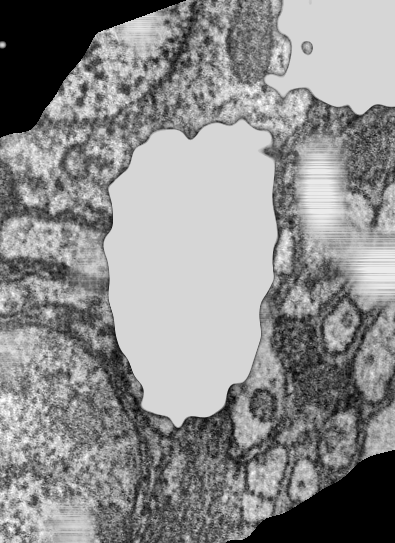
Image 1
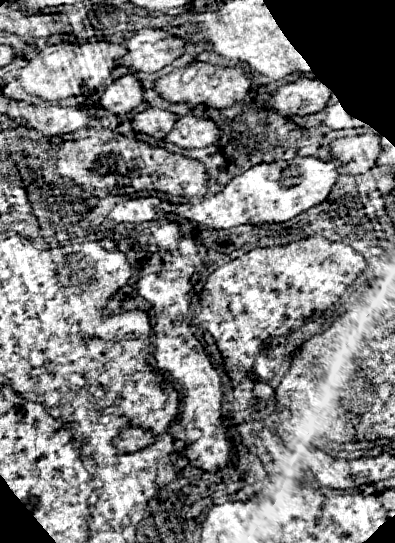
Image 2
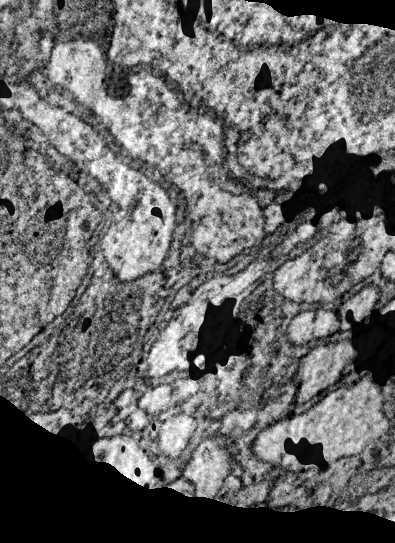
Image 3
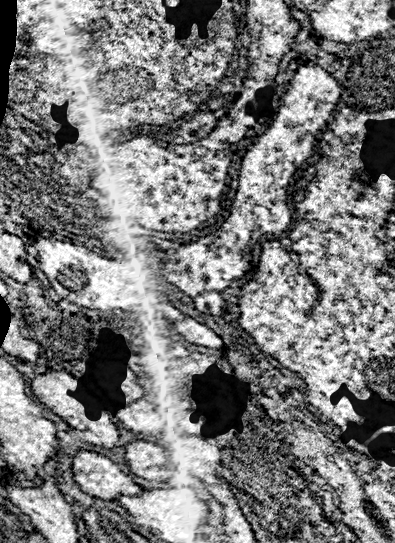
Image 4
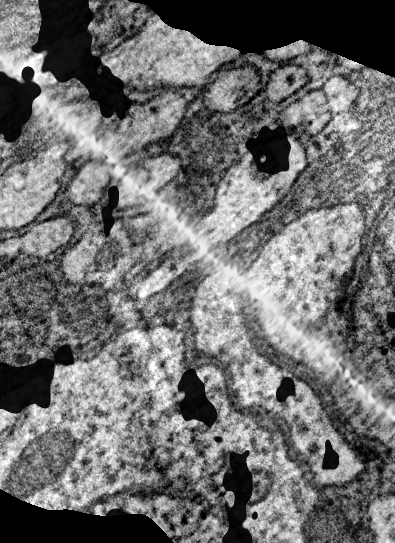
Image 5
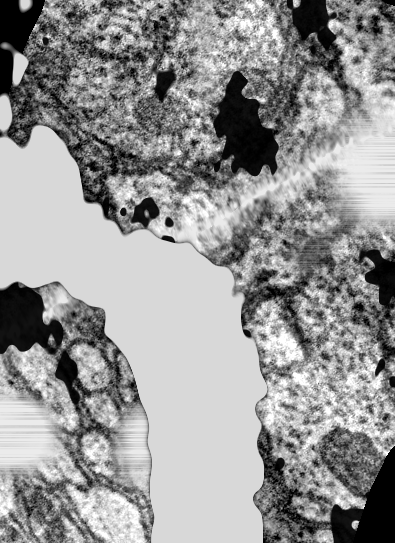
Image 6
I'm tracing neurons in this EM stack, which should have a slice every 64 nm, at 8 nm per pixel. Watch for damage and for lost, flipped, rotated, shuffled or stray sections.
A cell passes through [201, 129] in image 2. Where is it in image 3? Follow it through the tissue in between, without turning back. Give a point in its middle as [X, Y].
[307, 325]

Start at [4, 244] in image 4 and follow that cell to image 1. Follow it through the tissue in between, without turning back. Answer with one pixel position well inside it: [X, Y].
[264, 475]

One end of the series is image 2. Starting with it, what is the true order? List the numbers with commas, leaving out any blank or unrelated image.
2, 5, 1, 4, 6, 3

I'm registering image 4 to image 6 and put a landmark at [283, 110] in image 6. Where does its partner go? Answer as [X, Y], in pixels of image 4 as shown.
[247, 48]

